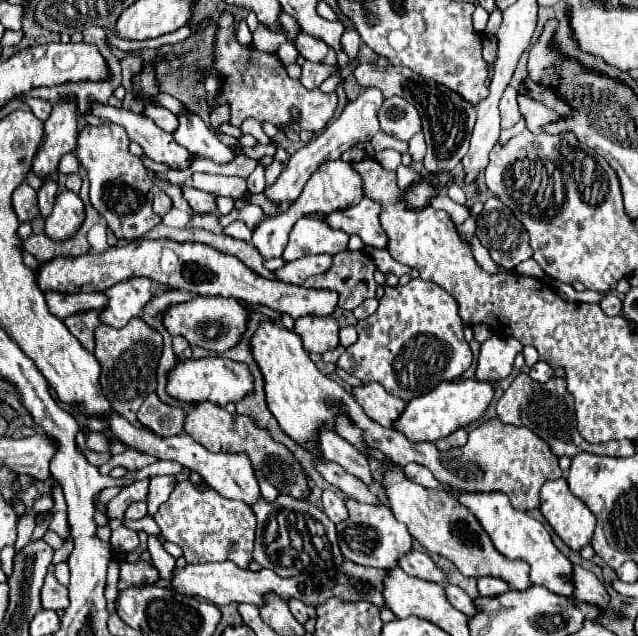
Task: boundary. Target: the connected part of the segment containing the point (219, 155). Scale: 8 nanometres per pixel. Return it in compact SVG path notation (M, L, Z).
M195 113L179 115L179 129L173 133L175 141L187 147L191 153L199 157L207 157L215 163L229 163L235 159L235 151L223 145L217 135L203 123L203 119Z

